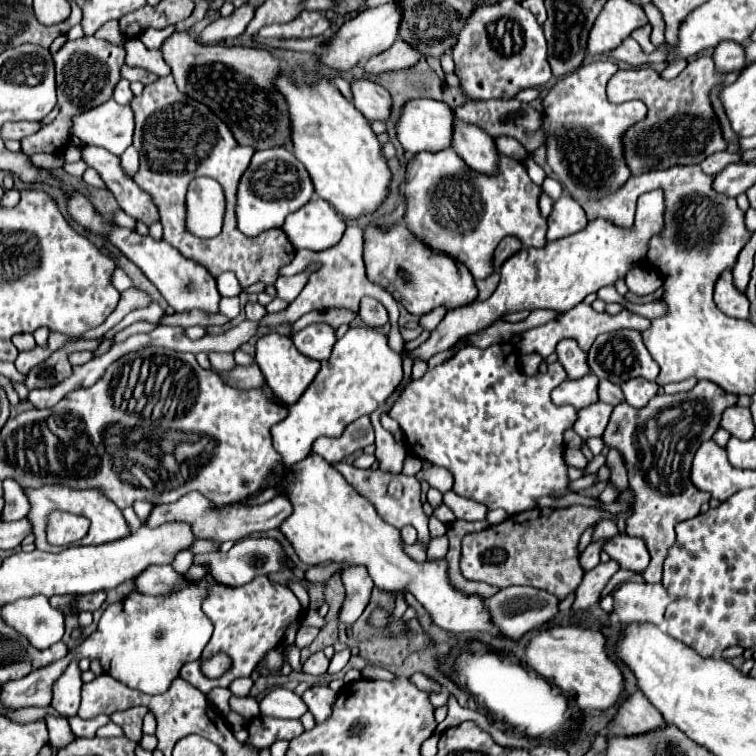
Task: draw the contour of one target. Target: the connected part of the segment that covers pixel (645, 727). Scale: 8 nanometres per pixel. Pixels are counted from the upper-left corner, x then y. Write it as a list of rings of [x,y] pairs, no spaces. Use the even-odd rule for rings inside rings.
[[[637,690],[619,708],[619,714],[611,722],[609,730],[615,736],[633,736],[657,730],[657,726],[667,726],[667,722],[661,718],[661,712],[657,712],[657,708]]]

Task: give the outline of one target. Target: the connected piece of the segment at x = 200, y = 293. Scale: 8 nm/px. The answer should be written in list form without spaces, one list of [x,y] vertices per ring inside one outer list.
[[[69,192],[69,212],[73,214],[73,218],[85,226],[91,228],[95,232],[107,234],[109,240],[133,262],[137,264],[143,274],[155,284],[155,288],[163,294],[163,298],[167,300],[167,304],[175,310],[175,312],[183,312],[183,310],[201,310],[207,314],[217,314],[219,312],[219,292],[215,288],[215,280],[213,276],[209,276],[209,272],[185,258],[177,248],[173,248],[171,244],[167,244],[165,240],[153,240],[151,236],[141,236],[137,232],[131,232],[127,228],[119,228],[119,226],[109,226],[101,222],[101,216],[93,210],[93,206],[89,204],[89,200],[77,192]]]

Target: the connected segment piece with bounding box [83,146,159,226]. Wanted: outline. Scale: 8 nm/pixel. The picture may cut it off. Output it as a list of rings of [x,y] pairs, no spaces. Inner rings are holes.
[[[85,146],[83,160],[99,172],[125,214],[129,214],[137,222],[143,222],[145,226],[159,222],[157,204],[153,202],[153,198],[149,198],[149,194],[145,194],[145,190],[141,190],[141,186],[137,186],[137,182],[133,182],[133,176],[123,170],[119,156],[109,154],[103,148]]]

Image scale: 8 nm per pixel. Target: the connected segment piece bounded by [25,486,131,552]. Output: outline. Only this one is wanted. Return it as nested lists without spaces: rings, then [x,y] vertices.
[[[43,486],[37,490],[25,490],[25,494],[29,496],[31,502],[31,512],[29,512],[29,520],[33,522],[33,534],[35,534],[35,546],[43,552],[61,552],[63,548],[59,546],[51,546],[45,538],[45,522],[49,518],[49,514],[53,510],[61,510],[61,512],[69,512],[69,514],[77,514],[77,516],[85,516],[91,526],[85,538],[81,538],[81,546],[87,544],[105,544],[105,542],[113,542],[117,538],[125,538],[125,534],[131,534],[129,524],[125,522],[121,510],[109,500],[105,498],[101,492],[97,490],[71,490],[65,486]]]

